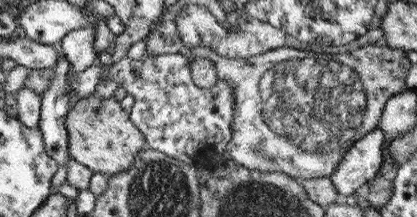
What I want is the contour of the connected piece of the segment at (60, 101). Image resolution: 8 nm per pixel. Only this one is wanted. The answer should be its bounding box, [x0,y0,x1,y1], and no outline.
[38,50,71,166]

